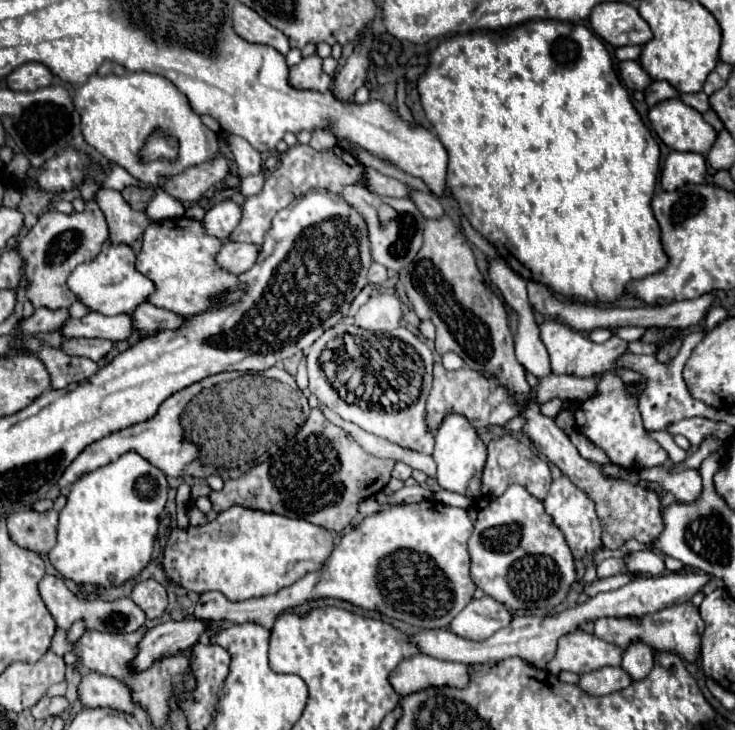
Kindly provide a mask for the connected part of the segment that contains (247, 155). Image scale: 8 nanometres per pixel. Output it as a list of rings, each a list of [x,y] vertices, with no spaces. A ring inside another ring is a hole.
[[[228,135],[228,145],[230,145],[230,151],[236,157],[238,173],[240,175],[258,173],[262,169],[262,165],[260,165],[260,161],[262,161],[260,153],[246,139],[242,139],[238,135]]]

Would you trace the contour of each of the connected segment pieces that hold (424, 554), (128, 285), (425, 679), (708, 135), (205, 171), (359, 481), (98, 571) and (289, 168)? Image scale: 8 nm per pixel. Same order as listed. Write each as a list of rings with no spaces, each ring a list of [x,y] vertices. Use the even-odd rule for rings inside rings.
[[[434,499],[394,505],[364,517],[360,527],[354,527],[342,537],[342,543],[334,547],[318,571],[306,573],[290,587],[248,601],[228,601],[222,593],[208,591],[196,603],[196,617],[216,623],[254,621],[270,629],[276,615],[284,609],[318,597],[334,597],[364,609],[376,609],[386,617],[406,621],[414,627],[448,627],[472,599],[470,557],[466,551],[470,535],[472,521],[460,507],[450,507]]]
[[[110,239],[104,241],[96,259],[88,263],[80,263],[68,277],[68,289],[76,295],[80,303],[84,303],[90,311],[102,315],[120,315],[132,313],[136,305],[144,303],[146,297],[152,293],[154,285],[142,273],[134,269],[136,253],[128,243],[112,243]]]
[[[416,655],[404,659],[390,677],[392,687],[404,697],[410,693],[418,693],[428,687],[468,687],[468,679],[472,675],[472,665],[456,663],[456,661],[440,661],[428,655]]]
[[[666,99],[654,105],[648,119],[664,145],[674,151],[696,151],[706,155],[716,139],[716,131],[702,115],[680,99]]]
[[[218,157],[206,161],[204,165],[196,165],[176,177],[170,177],[164,183],[164,191],[182,203],[196,203],[202,195],[206,195],[206,191],[214,183],[222,181],[226,175],[228,175],[226,157]]]
[[[312,409],[308,421],[284,449],[278,449],[274,457],[252,467],[242,477],[226,481],[222,491],[210,493],[210,499],[218,513],[232,505],[244,505],[306,519],[328,531],[340,533],[356,517],[358,503],[386,487],[394,463],[392,459],[368,455],[342,427],[332,425],[318,409]]]
[[[126,453],[86,473],[72,485],[68,503],[60,511],[58,541],[48,553],[50,563],[62,577],[78,585],[112,589],[136,579],[150,563],[154,537],[158,533],[158,515],[166,499],[166,475],[138,453]]]
[[[296,143],[286,153],[280,155],[280,165],[272,173],[266,175],[262,191],[258,195],[244,199],[244,203],[240,207],[242,209],[240,223],[228,235],[228,241],[260,245],[276,211],[290,205],[292,199],[304,195],[310,189],[328,189],[328,191],[340,193],[342,187],[348,183],[362,183],[362,177],[364,177],[364,165],[356,157],[346,153],[344,149],[332,147],[332,149],[324,149],[324,151],[314,151],[310,145]]]

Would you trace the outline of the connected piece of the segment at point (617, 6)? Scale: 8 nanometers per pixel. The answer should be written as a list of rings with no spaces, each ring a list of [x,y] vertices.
[[[624,1],[596,5],[590,15],[590,25],[592,31],[612,47],[644,45],[652,39],[652,31],[638,9]]]

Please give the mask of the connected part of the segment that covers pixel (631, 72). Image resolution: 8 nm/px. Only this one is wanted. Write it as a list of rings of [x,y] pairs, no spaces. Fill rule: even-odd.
[[[622,61],[622,63],[618,63],[618,71],[620,71],[620,81],[626,89],[644,91],[648,87],[648,81],[652,81],[648,77],[648,73],[644,73],[644,69],[640,69],[638,61]]]

